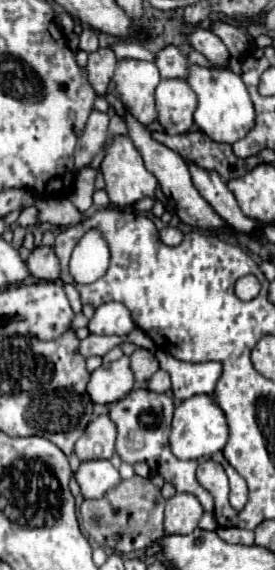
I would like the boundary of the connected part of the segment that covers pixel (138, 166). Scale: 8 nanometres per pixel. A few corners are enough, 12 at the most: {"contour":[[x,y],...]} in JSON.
{"contour":[[128,135],[114,137],[100,171],[116,207],[152,197],[156,177]]}

